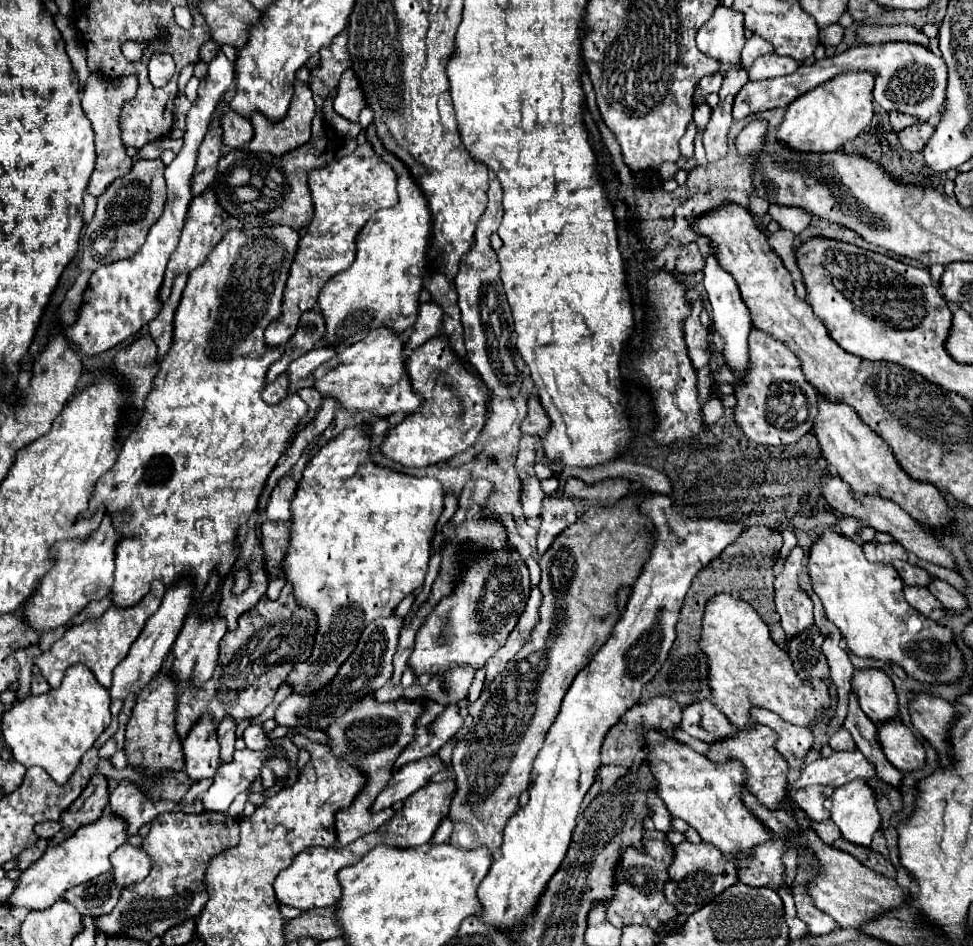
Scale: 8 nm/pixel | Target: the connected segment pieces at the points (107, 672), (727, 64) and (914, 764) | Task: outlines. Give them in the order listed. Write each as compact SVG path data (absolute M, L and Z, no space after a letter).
M153 581L151 591L133 607L127 609L119 609L119 607L111 607L107 609L101 617L97 619L87 619L81 625L73 625L71 629L65 631L65 635L55 641L51 645L49 651L41 653L39 657L35 657L35 665L39 667L39 671L45 675L47 683L51 685L51 689L61 685L61 677L65 675L65 669L75 665L75 663L83 663L87 665L97 681L103 687L111 687L111 677L113 677L113 669L125 659L131 643L137 639L137 635L141 633L145 621L159 609L161 599L165 595L165 585L161 581Z
M719 5L711 19L697 31L697 47L705 55L721 61L721 73L739 65L739 53L743 49L743 15L733 7Z
M889 719L877 725L877 739L887 761L899 771L915 771L925 763L925 749L901 721Z

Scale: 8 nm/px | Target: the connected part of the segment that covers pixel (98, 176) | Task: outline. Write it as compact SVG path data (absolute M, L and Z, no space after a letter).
M97 129L95 131L95 153L97 163L95 171L91 175L87 191L95 197L99 197L107 185L111 185L117 177L123 177L129 173L133 161L125 155L125 145L121 141L119 131L113 129Z

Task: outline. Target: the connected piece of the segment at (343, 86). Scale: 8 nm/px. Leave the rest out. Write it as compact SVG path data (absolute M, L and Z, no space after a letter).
M347 69L339 81L337 95L333 99L333 109L341 117L345 117L349 121L357 121L363 105L365 105L365 101L363 101L363 91L359 87L359 81L357 81L355 73L351 69Z

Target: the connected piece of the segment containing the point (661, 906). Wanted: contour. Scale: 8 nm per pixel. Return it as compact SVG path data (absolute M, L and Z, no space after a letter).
M647 831L647 845L643 843L641 849L637 847L623 849L623 855L615 867L617 875L623 869L623 883L617 879L615 895L605 903L607 919L615 927L623 927L629 923L659 927L663 921L673 919L677 915L675 907L663 895L663 885L667 881L667 869L671 859L673 859L673 845L667 841L665 833L661 831Z

